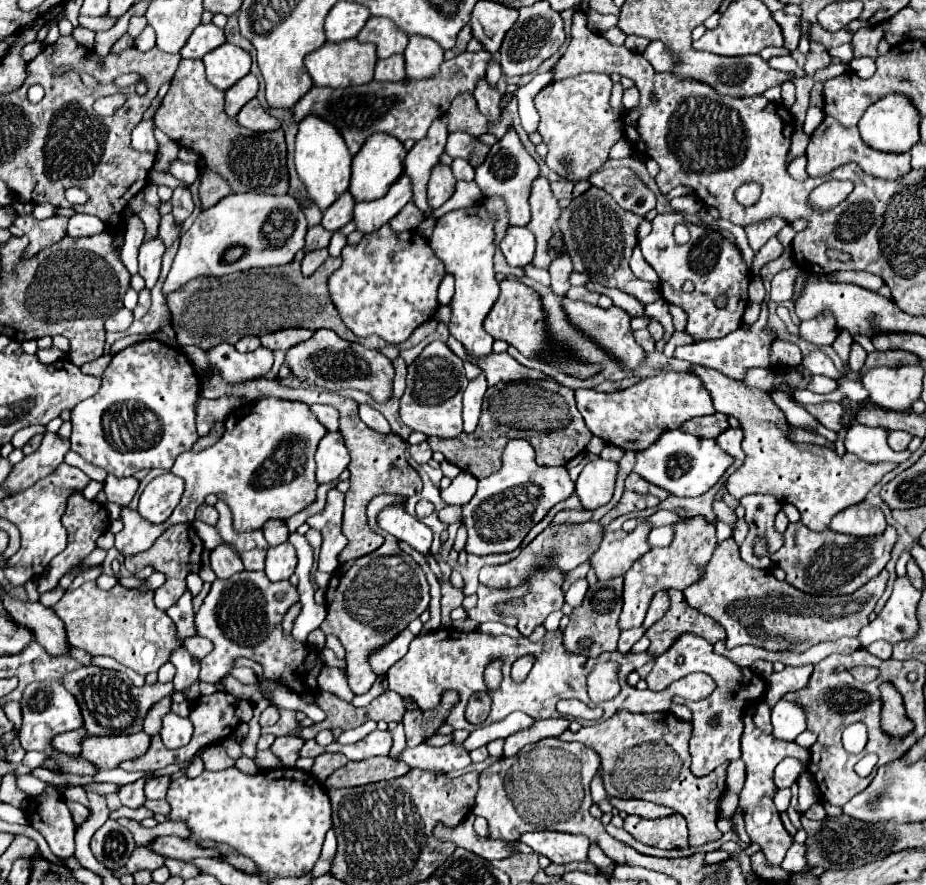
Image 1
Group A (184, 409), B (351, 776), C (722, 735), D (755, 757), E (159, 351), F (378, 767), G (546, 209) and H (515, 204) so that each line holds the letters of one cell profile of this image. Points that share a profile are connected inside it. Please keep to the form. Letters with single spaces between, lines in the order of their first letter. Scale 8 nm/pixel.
A E
B F
C
D
G
H

